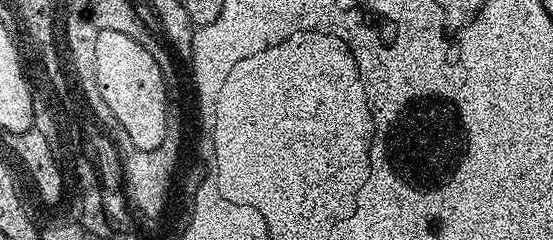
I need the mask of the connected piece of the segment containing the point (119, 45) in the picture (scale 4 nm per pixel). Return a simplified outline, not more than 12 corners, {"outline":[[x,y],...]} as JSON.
{"outline":[[126,33],[94,41],[102,101],[138,149],[166,141],[170,87]]}

